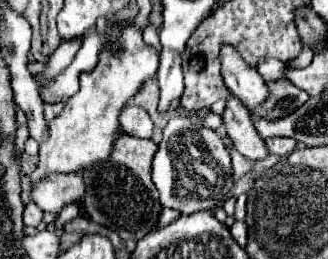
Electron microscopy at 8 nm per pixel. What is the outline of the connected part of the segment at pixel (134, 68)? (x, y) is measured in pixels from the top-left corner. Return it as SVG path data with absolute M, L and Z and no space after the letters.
M130 21L124 29L114 27L110 37L118 41L122 49L106 49L100 53L98 65L90 73L80 75L80 91L72 95L66 101L64 111L50 121L50 139L40 145L38 167L30 177L32 181L38 181L50 173L80 171L110 157L112 145L120 133L120 111L124 109L126 101L140 91L140 85L156 75L160 56L156 49L142 41L142 29L136 23Z

